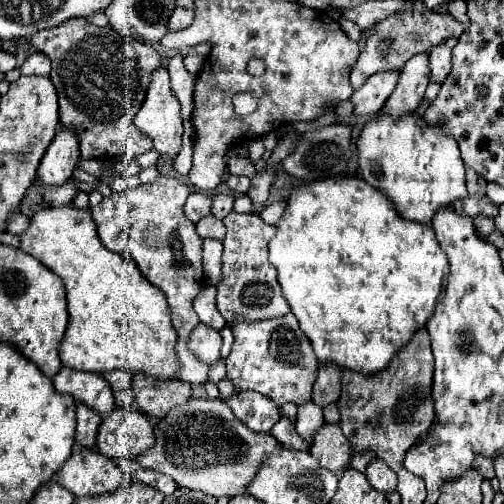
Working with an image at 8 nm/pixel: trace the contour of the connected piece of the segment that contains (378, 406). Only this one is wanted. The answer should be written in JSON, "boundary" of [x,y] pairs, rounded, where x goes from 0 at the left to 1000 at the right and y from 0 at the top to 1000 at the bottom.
{"boundary":[[[843,649],[827,653],[815,677],[780,708],[768,732],[744,744],[720,744],[696,732],[681,732],[681,776],[673,792],[677,851],[692,871],[700,895],[736,891],[788,938],[788,974],[800,994],[819,994],[835,986],[831,946],[800,927],[800,907],[808,891],[827,875],[827,867],[847,855],[863,827],[863,796],[855,788],[859,764],[859,704],[855,673]]]}

